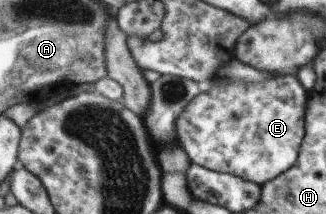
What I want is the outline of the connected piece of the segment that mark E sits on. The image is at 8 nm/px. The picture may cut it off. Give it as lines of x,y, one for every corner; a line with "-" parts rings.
290,74
267,76
255,83
231,82
210,84
200,88
200,92
188,101
184,110
175,118
174,128
176,142
184,149
190,163
194,163
201,167
204,166
205,169
214,170
214,172
217,173
228,173
229,175
234,175
235,177
250,181
257,185
264,185
265,182
272,181
273,178
280,176
282,172
288,170
296,160
300,143
302,142
302,138
304,138
305,124
303,116
305,113
307,97
308,92
305,90
305,87
302,86
300,80
296,76

